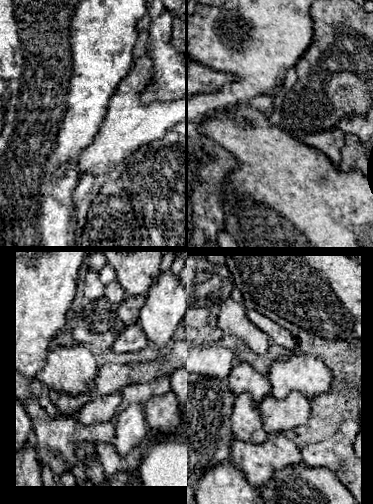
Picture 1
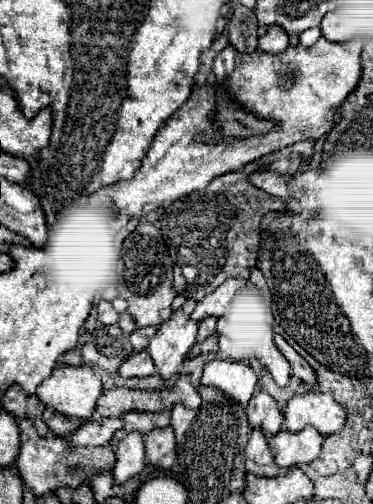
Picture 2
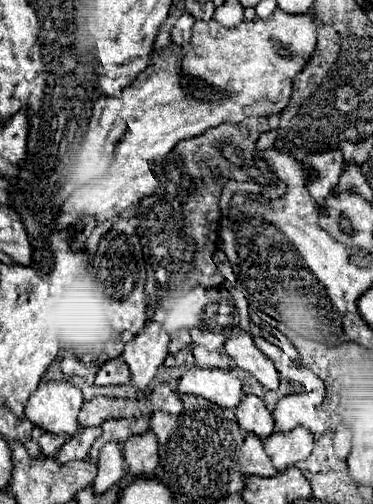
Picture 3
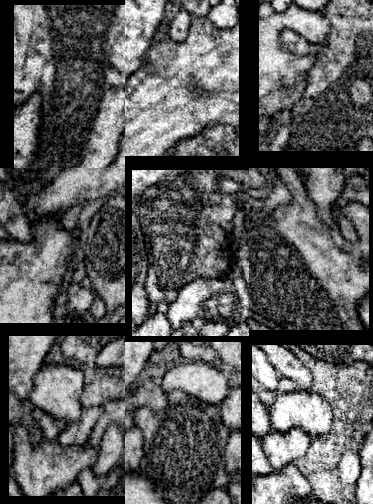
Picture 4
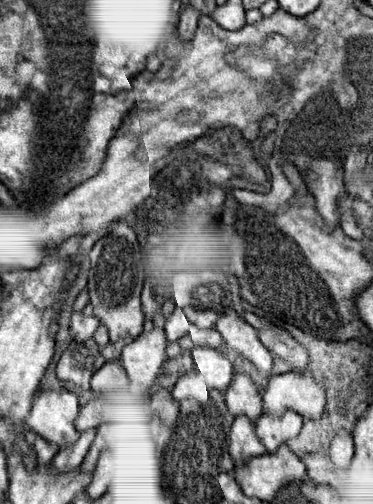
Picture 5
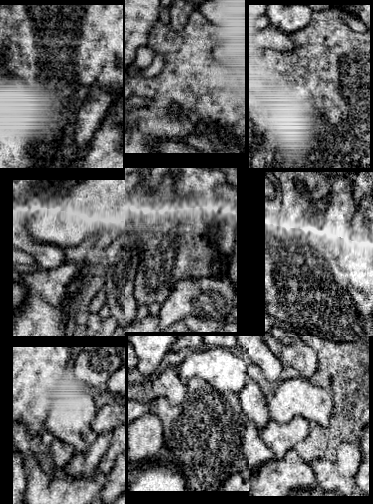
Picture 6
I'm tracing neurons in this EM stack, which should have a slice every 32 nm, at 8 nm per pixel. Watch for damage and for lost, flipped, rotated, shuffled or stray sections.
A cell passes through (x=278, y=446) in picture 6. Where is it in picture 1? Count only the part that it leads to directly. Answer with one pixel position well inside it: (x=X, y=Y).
(x=279, y=415)

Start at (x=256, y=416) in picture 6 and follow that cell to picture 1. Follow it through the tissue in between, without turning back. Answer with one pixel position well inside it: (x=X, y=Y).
(x=243, y=380)

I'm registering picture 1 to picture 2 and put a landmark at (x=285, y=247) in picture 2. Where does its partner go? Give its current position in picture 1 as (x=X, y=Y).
(x=254, y=210)

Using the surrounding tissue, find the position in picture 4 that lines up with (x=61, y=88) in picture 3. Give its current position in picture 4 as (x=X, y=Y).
(x=69, y=81)

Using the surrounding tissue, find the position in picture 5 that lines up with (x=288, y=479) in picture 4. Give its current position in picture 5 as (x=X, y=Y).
(x=282, y=458)

